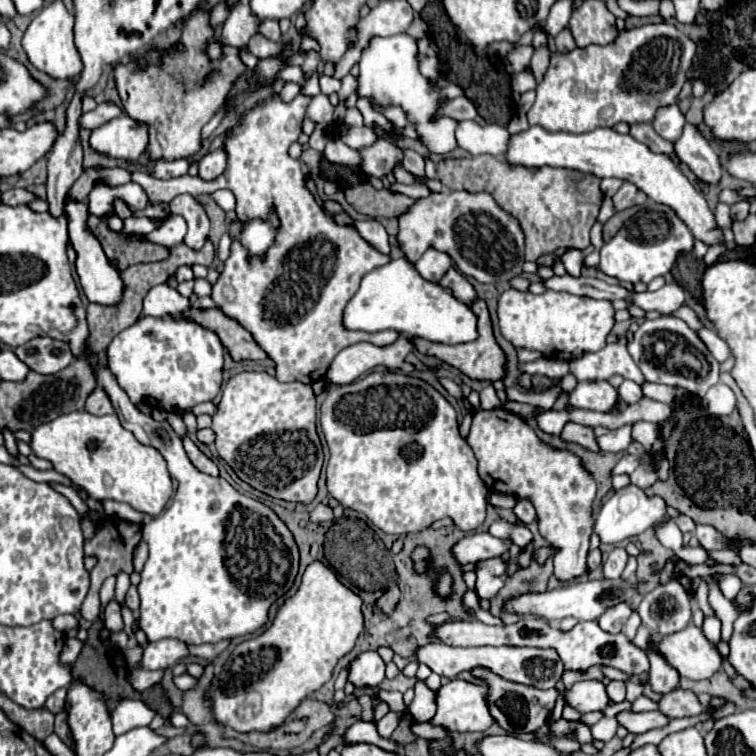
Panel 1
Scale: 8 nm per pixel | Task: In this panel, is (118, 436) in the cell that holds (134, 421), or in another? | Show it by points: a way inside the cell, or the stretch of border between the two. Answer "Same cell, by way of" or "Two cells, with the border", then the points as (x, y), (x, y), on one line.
Two cells, with the border (115, 413), (120, 419), (122, 426), (126, 430), (130, 430), (142, 444), (153, 446), (162, 454), (173, 481)

